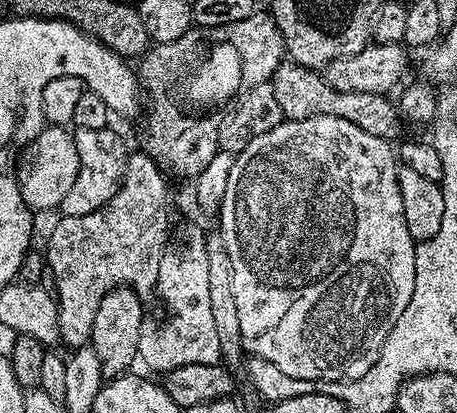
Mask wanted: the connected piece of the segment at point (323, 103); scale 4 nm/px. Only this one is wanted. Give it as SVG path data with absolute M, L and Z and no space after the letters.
M284 63L270 80L273 95L277 95L277 104L281 106L284 118L289 121L313 119L317 115L331 115L337 119L347 119L349 123L357 123L361 131L369 131L369 135L377 135L394 142L395 137L404 136L404 118L394 100L381 93L365 93L359 91L337 91L337 87L329 87L322 72L306 69L304 65Z

